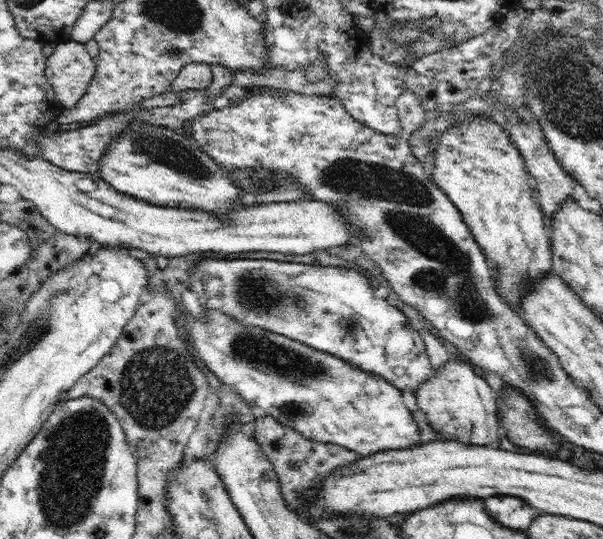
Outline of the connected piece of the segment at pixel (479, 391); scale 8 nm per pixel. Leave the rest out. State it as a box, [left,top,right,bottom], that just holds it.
[417,359,503,445]

